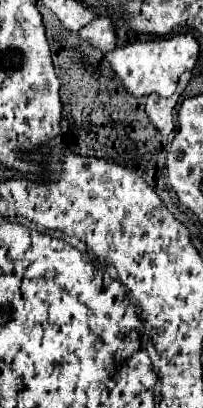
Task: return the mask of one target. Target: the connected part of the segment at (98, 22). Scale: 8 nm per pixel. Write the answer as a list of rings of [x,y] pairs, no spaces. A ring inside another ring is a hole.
[[[97,17],[95,21],[87,23],[81,31],[79,31],[79,37],[93,43],[95,47],[99,47],[101,51],[111,51],[115,49],[115,39],[117,39],[117,33],[115,33],[115,25],[109,17]]]

